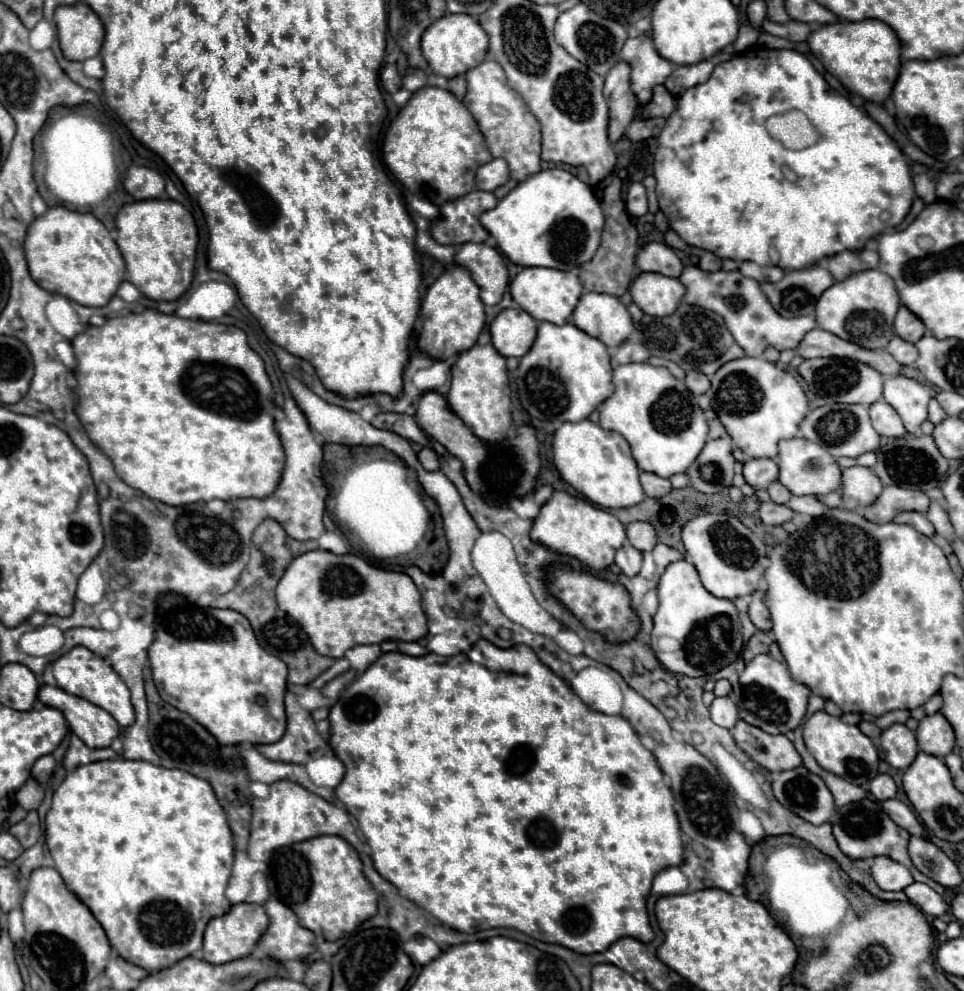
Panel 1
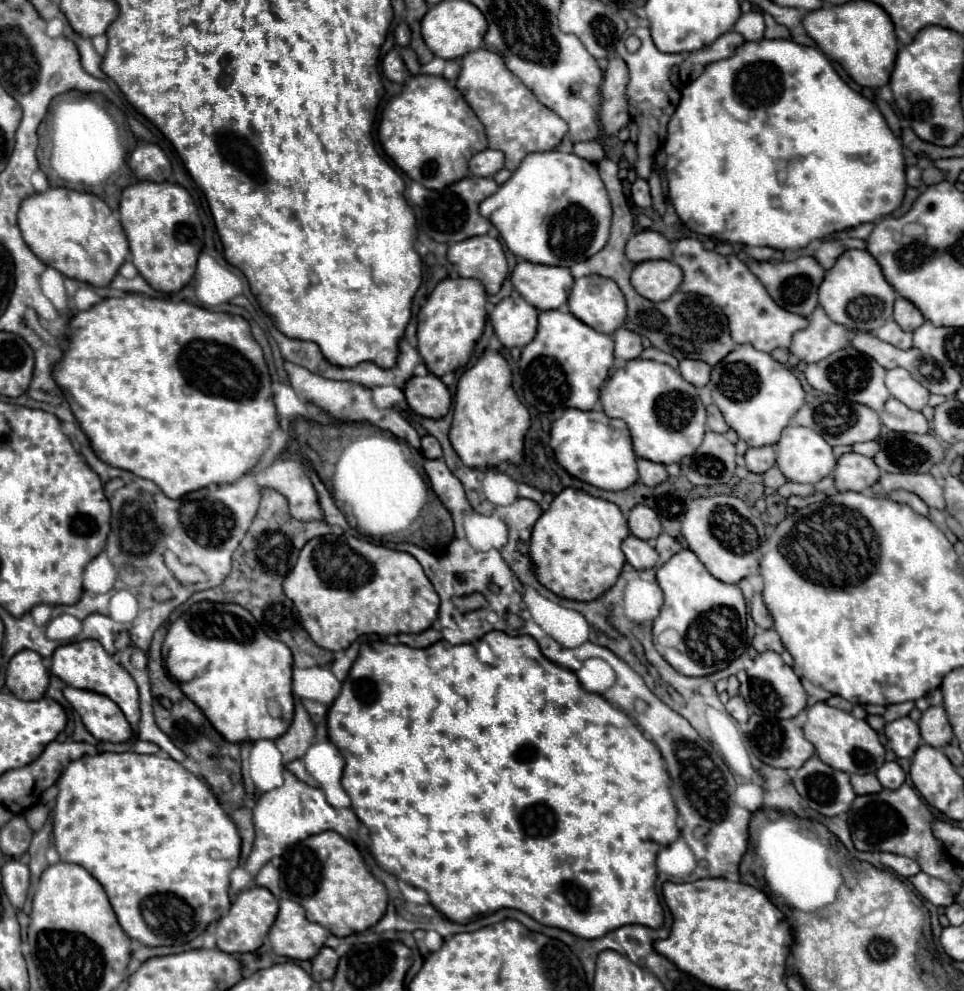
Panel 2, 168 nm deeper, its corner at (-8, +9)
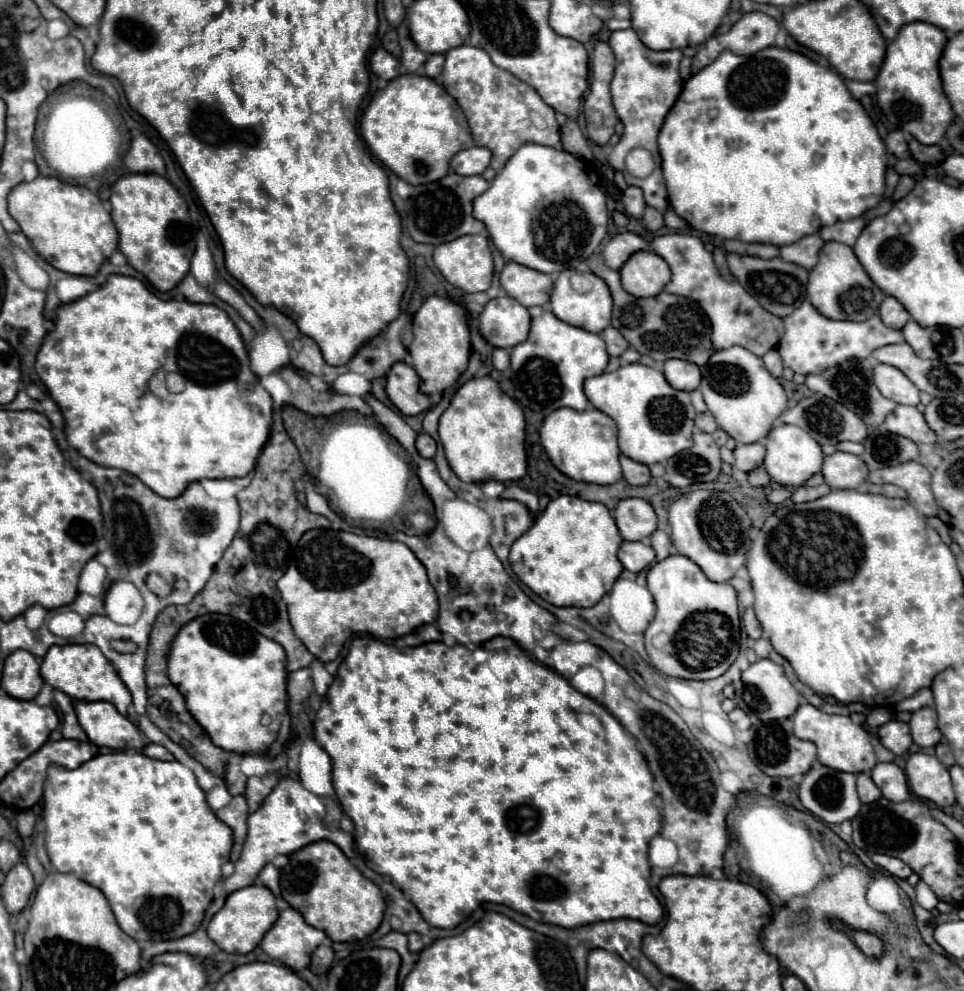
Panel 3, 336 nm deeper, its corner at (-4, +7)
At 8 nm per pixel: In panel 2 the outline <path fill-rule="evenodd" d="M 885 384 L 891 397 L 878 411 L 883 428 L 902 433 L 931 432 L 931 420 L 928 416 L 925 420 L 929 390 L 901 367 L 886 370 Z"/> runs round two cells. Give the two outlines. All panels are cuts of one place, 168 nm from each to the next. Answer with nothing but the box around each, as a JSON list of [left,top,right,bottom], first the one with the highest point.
[[885,368,929,412],[878,397,931,434]]

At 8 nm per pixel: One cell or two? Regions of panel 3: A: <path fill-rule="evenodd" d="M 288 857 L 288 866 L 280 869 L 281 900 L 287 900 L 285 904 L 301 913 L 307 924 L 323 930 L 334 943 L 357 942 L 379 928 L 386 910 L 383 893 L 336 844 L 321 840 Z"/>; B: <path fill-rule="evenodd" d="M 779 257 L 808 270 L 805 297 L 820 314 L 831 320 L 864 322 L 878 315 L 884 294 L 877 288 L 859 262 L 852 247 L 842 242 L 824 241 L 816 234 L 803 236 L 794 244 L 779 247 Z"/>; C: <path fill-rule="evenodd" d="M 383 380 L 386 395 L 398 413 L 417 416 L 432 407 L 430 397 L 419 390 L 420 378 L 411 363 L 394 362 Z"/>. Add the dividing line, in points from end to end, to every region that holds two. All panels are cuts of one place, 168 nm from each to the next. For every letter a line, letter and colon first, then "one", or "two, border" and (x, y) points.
A: one
B: two, border (825, 241), (818, 251), (816, 262), (808, 270)
C: one

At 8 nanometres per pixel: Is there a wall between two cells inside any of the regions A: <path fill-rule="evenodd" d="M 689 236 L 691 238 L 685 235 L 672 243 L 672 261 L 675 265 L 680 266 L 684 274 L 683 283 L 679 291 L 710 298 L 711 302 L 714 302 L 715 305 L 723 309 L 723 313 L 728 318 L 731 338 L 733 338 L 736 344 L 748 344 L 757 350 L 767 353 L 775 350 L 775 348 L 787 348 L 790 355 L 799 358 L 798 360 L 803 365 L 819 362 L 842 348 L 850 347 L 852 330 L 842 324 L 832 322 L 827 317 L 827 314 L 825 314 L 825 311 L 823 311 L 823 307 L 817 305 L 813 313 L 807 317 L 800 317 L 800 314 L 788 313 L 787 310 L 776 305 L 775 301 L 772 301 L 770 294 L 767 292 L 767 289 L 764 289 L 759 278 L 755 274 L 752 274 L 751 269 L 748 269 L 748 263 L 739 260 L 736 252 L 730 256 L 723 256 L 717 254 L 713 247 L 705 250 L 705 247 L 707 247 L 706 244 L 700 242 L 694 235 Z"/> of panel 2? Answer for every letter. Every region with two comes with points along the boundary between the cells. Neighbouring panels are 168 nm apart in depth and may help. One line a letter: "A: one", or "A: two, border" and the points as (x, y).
A: two, border (807, 317), (807, 324), (792, 336), (788, 349)

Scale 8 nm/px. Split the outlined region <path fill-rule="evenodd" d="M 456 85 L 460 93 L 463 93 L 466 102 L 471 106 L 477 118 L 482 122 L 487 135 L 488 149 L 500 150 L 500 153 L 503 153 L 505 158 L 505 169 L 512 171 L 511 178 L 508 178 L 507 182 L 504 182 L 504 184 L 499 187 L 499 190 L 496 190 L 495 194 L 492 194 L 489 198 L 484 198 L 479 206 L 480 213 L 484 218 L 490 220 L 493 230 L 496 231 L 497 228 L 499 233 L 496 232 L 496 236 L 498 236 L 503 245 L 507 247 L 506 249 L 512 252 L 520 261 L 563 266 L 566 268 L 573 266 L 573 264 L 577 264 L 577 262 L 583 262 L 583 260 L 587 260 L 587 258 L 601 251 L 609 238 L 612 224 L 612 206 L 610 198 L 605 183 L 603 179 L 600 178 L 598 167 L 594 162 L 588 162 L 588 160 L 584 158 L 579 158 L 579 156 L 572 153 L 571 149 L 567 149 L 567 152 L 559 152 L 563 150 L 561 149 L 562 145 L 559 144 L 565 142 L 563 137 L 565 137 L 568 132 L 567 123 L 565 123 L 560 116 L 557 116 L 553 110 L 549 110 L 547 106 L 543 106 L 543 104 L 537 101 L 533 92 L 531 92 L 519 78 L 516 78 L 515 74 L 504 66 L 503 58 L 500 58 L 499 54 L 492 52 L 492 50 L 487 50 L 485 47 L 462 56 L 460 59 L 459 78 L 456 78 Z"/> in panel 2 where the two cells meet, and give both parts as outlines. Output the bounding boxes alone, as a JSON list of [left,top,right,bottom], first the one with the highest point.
[[457,47,568,169],[479,148,612,268]]

